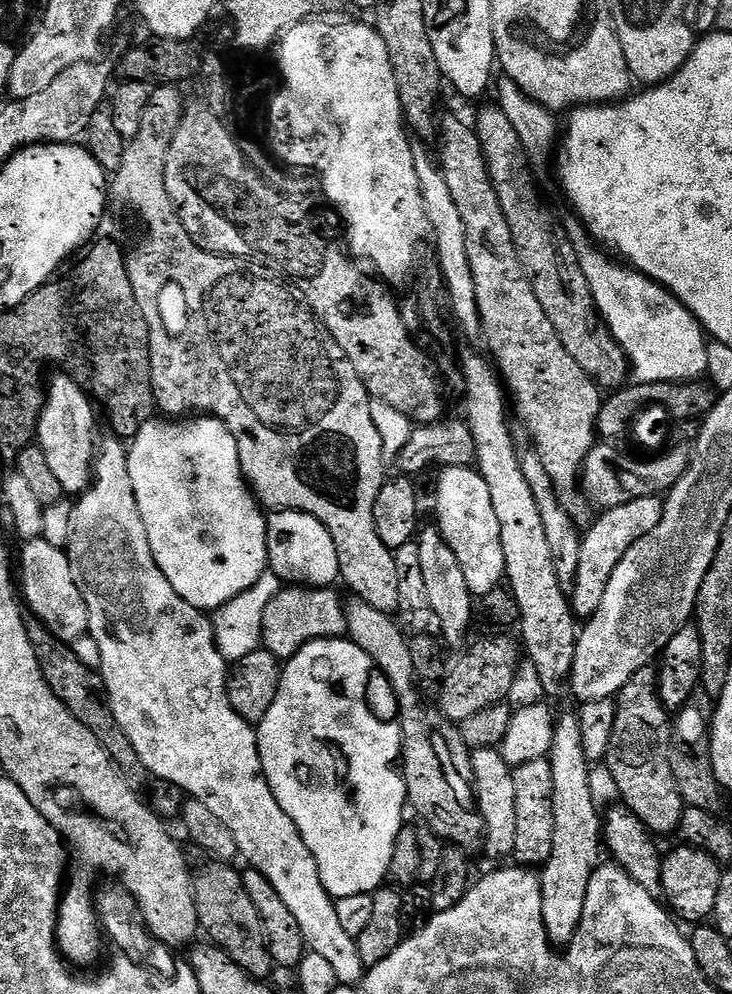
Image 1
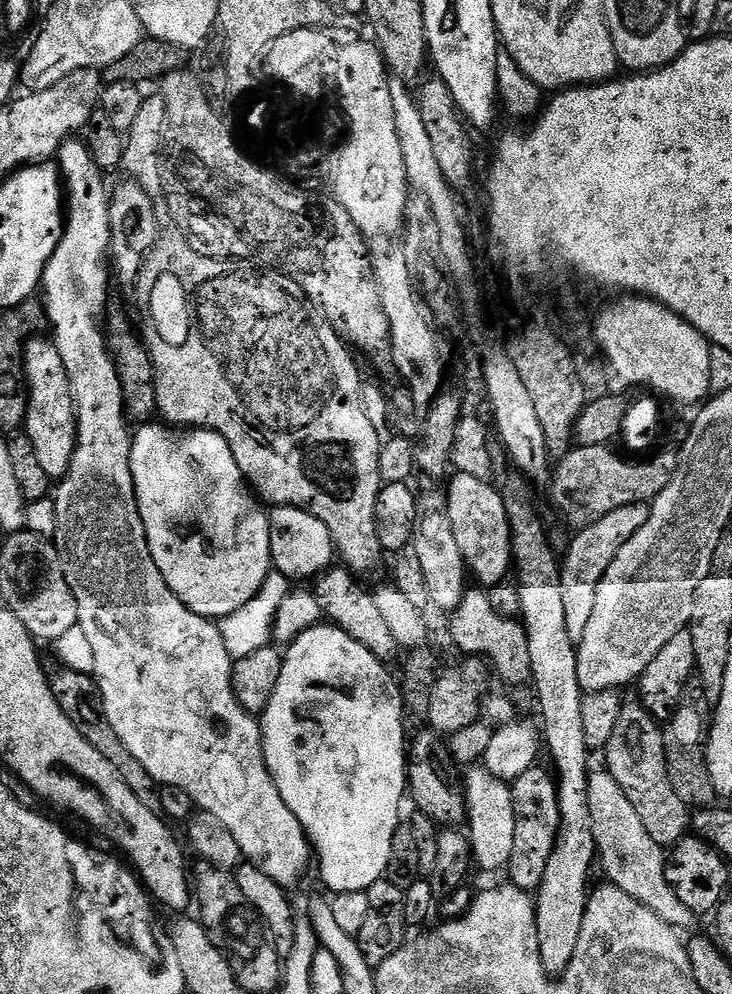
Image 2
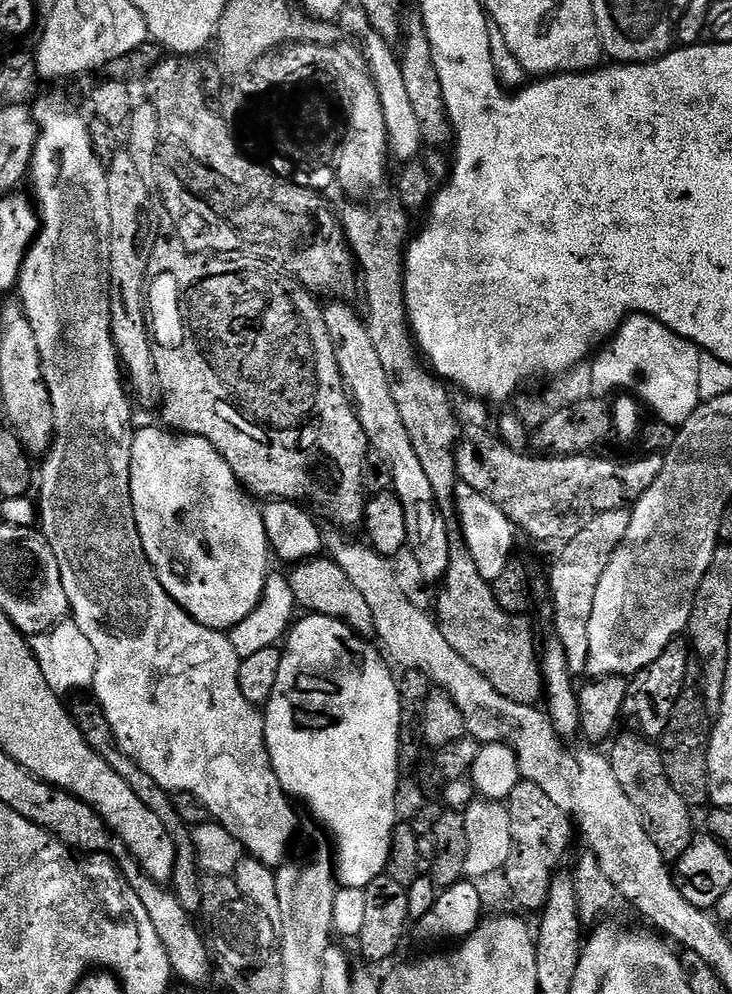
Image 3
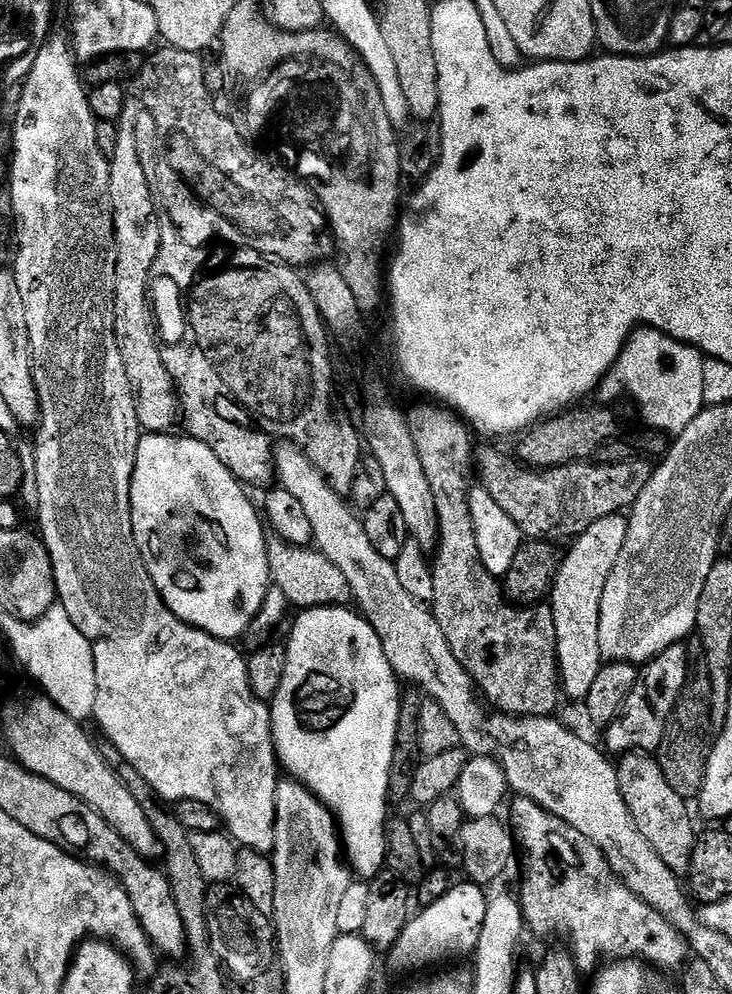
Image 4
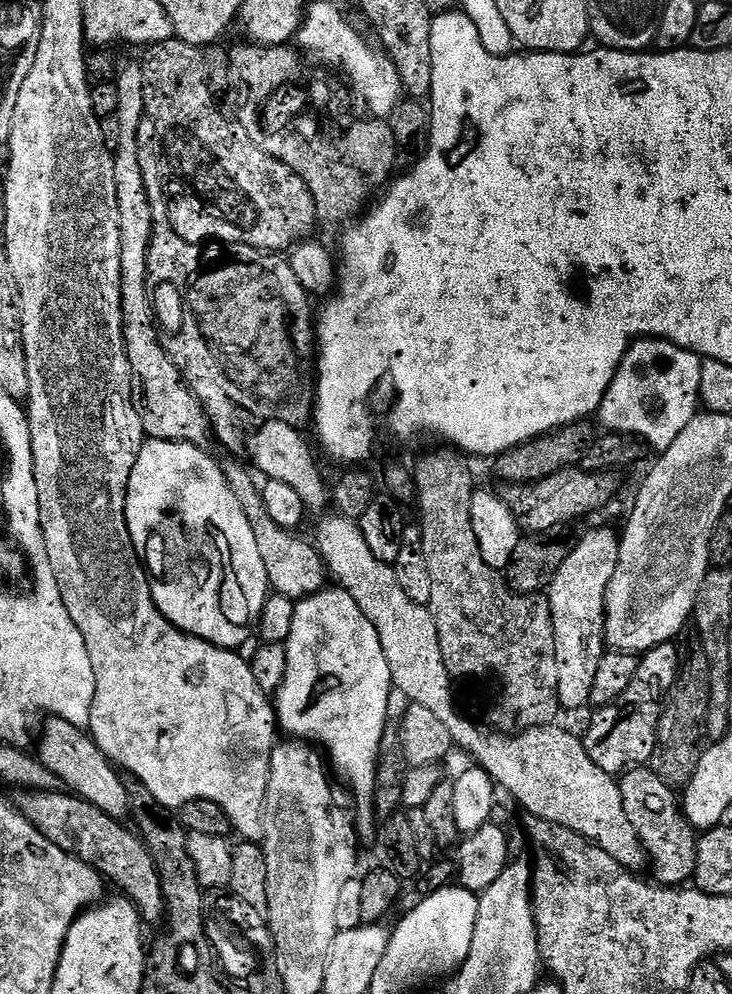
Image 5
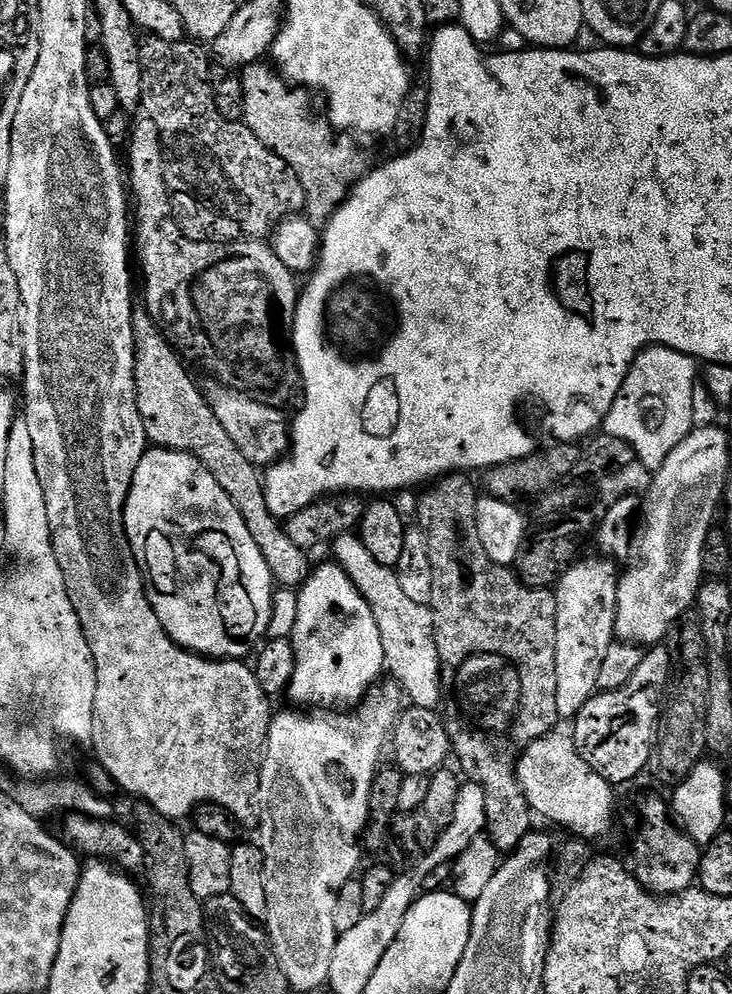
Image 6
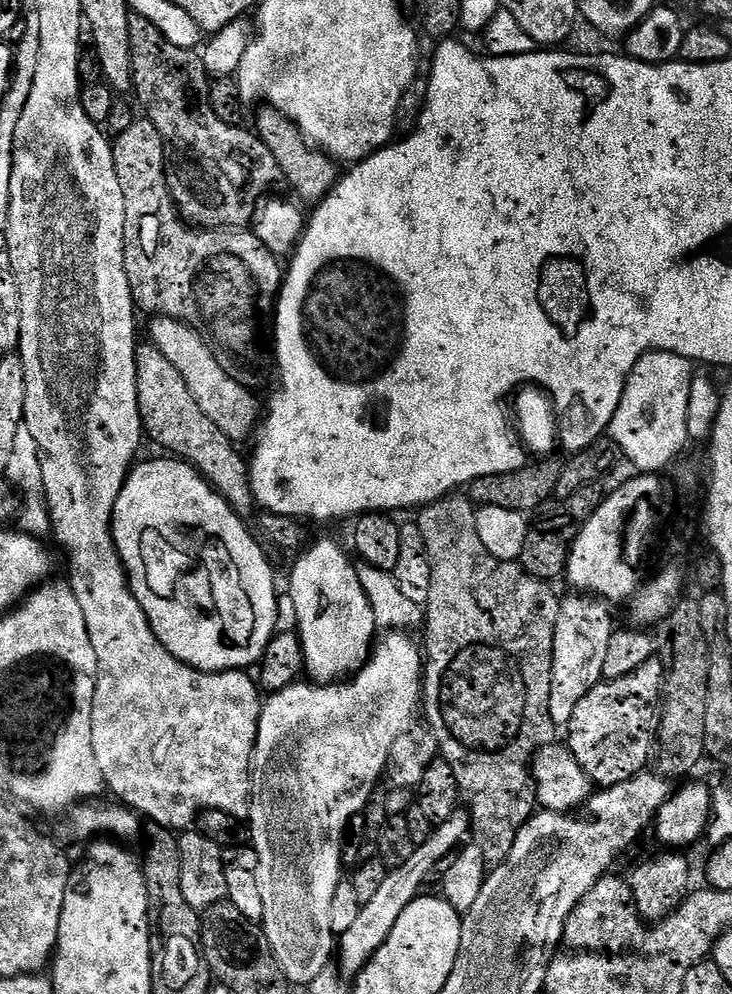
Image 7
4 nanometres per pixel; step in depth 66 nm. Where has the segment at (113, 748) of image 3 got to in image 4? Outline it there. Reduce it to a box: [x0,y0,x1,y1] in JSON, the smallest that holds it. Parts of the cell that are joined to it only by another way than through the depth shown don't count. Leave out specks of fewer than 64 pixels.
[118,763,214,964]

